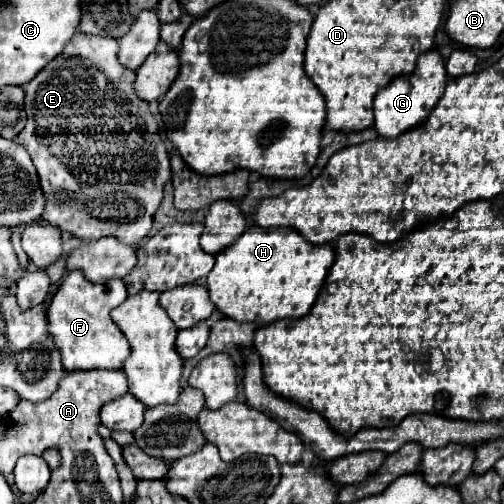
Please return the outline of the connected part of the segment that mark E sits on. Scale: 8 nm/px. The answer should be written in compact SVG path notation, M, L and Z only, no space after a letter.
M76 32L70 42L66 44L66 48L62 50L60 56L56 56L50 64L46 64L36 78L32 78L28 84L24 84L24 92L26 92L26 112L30 118L30 124L24 126L24 130L18 134L16 142L22 144L28 154L32 156L32 162L38 170L40 176L40 184L46 196L46 210L44 210L44 220L52 226L58 226L62 230L68 230L70 234L74 234L80 240L98 240L102 236L114 236L124 244L140 244L150 226L152 226L152 216L160 206L160 198L164 192L164 182L170 180L170 160L166 154L166 146L158 136L158 126L154 116L148 112L148 104L144 100L140 100L134 92L134 72L126 70L120 62L118 62L118 40L114 38L106 38L106 36L90 36L90 34L82 34Z

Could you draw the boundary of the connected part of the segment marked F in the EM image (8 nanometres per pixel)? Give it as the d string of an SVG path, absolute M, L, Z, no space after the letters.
M68 272L48 306L48 332L54 346L62 354L62 366L68 372L74 370L120 370L130 354L130 346L122 332L112 322L110 312L128 298L126 284L122 280L110 280L106 284L94 284L82 276L82 272Z

